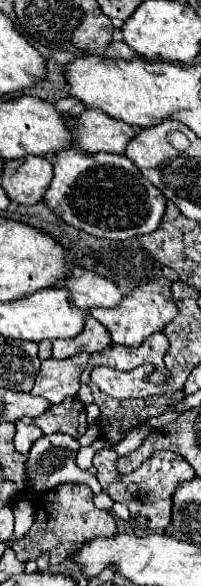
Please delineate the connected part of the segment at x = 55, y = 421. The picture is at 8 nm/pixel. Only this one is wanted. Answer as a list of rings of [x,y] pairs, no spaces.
[[[72,398],[66,404],[50,406],[38,418],[22,418],[24,424],[36,424],[44,434],[64,432],[74,438],[80,438],[86,430],[86,408],[78,398]]]

